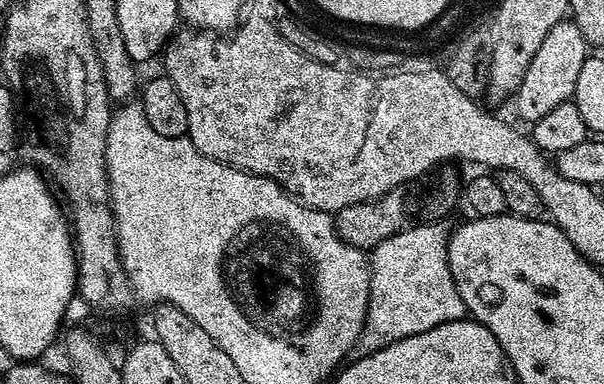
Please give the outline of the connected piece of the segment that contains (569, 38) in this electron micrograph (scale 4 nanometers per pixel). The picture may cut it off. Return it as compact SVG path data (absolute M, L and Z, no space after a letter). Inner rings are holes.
M572 20L558 22L556 28L552 28L548 32L548 36L544 36L540 49L536 51L536 56L532 56L532 64L528 64L528 72L524 72L524 80L520 80L517 90L512 95L515 112L527 124L533 124L539 122L547 112L552 112L552 108L571 101L574 97L574 89L576 88L576 80L580 73L580 68L584 65L586 57L588 57L588 47L584 36L580 36L580 28L576 28L576 24Z

